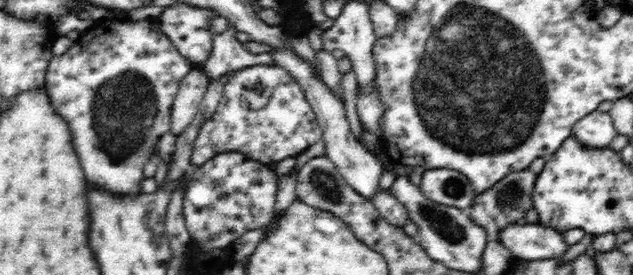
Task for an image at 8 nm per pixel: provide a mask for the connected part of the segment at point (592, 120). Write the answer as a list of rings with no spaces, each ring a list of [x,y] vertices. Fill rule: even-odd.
[[[594,110],[575,123],[572,132],[579,137],[581,143],[591,147],[605,147],[617,136],[611,115]]]

